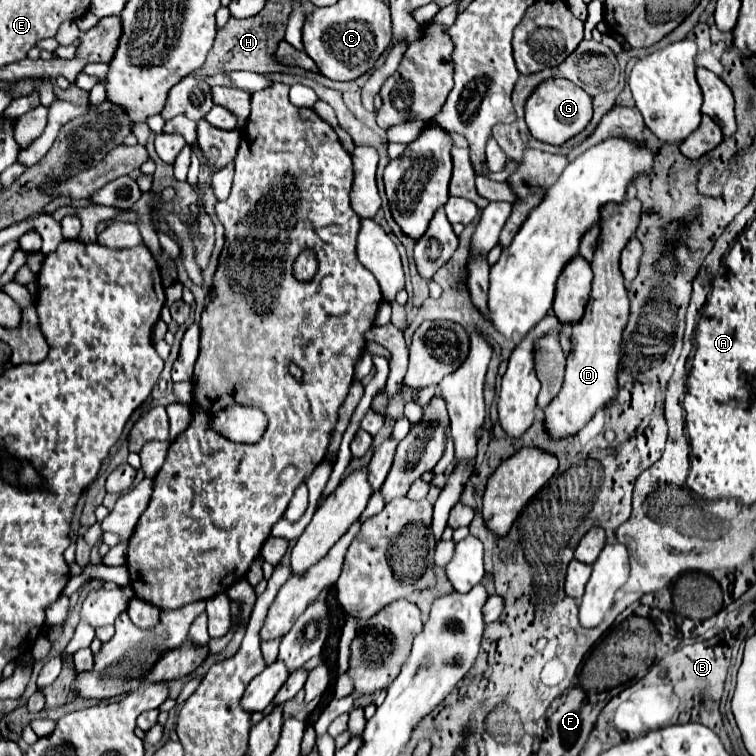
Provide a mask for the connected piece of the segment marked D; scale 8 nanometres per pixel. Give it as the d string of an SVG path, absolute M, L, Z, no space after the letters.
M630 199L622 205L606 205L602 209L600 221L600 241L594 253L592 271L592 293L586 305L584 317L572 327L572 351L566 359L564 385L560 393L544 409L544 429L552 439L566 439L576 435L598 409L608 407L616 399L616 373L620 363L620 343L622 331L628 323L630 301L624 289L624 279L620 273L620 253L624 245L634 237L640 221L640 201Z

